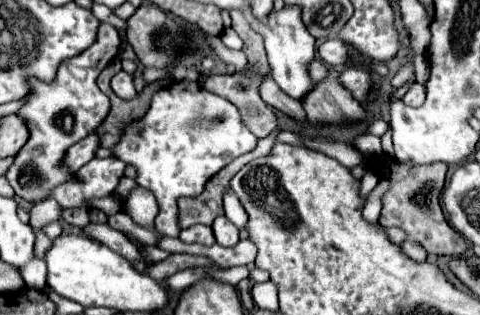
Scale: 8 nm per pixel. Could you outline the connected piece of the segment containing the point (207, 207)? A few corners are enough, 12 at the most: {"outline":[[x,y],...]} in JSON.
{"outline":[[280,127],[236,157],[198,197],[178,199],[178,227],[212,225],[222,195],[248,161],[270,153]]}

